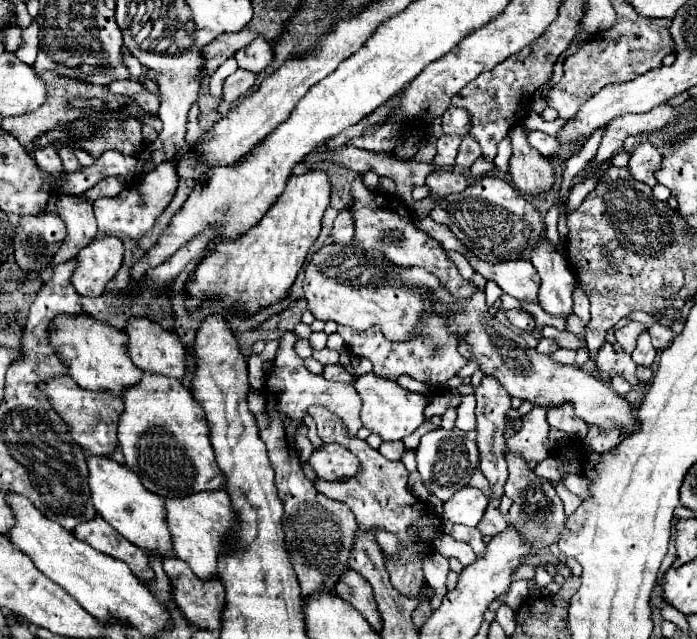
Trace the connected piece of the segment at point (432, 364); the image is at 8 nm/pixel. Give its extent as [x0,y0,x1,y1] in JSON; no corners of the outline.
[338,315,466,388]

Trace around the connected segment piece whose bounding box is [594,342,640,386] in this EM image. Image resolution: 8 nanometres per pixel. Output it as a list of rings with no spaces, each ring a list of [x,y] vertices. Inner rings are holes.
[[[606,342],[606,344],[598,350],[594,362],[596,362],[596,366],[598,366],[602,372],[608,372],[610,376],[622,376],[622,378],[626,378],[632,386],[638,386],[638,384],[640,384],[640,382],[636,380],[636,364],[634,364],[634,360],[630,358],[630,354],[626,354],[626,352],[618,354],[618,352],[612,348],[610,342]]]

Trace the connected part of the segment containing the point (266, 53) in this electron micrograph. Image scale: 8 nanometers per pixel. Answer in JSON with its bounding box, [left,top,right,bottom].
[234,35,272,74]

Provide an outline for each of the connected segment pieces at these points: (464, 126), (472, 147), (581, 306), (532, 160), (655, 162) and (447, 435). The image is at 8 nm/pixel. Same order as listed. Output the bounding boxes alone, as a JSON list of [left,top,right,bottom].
[[442,106,470,136],[456,136,480,170],[574,284,590,326],[510,126,556,196],[628,141,662,186],[416,428,478,502]]

